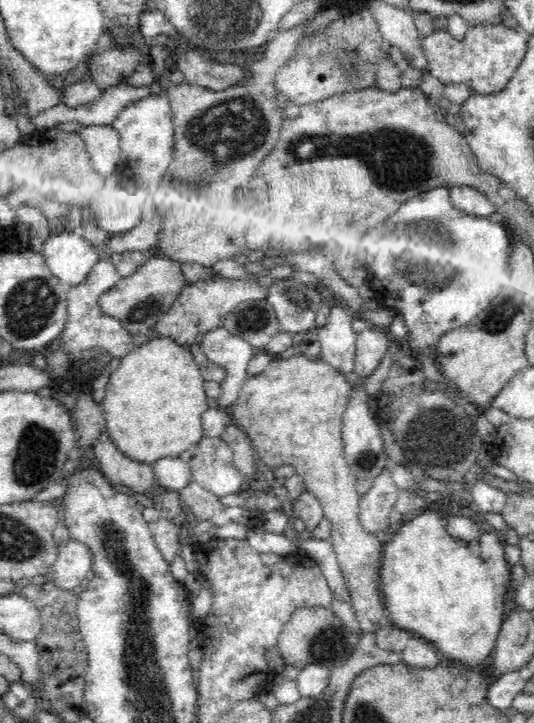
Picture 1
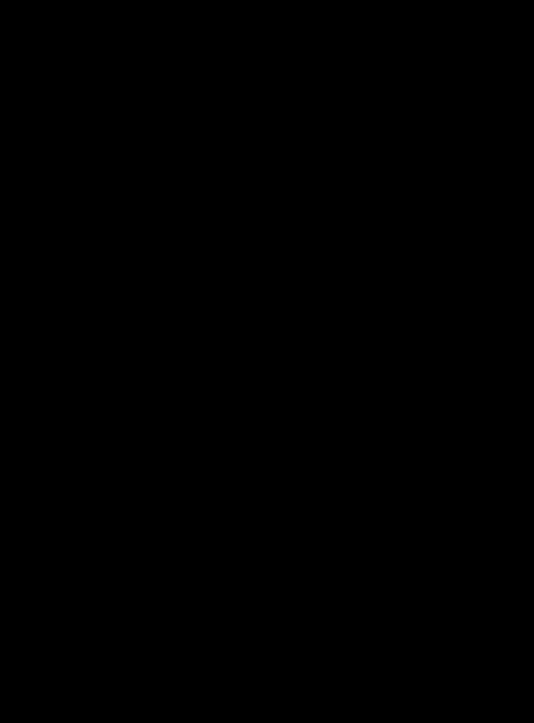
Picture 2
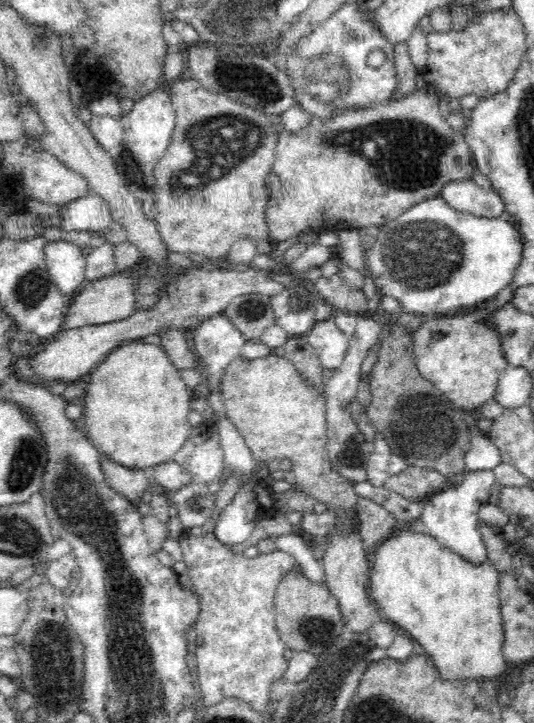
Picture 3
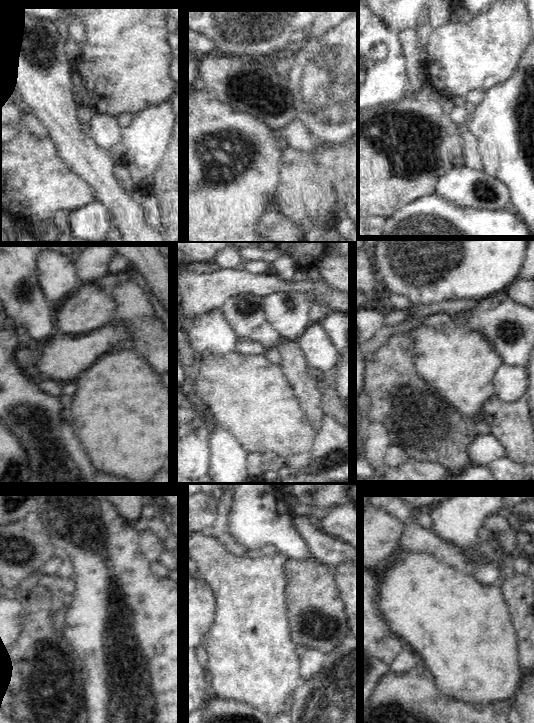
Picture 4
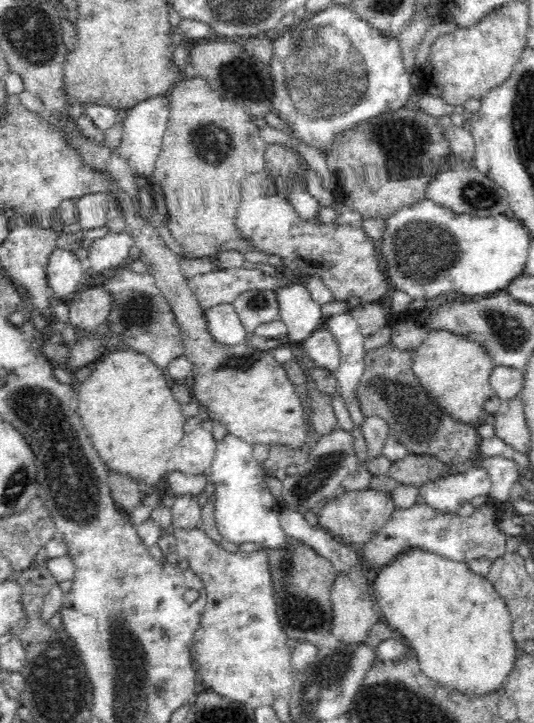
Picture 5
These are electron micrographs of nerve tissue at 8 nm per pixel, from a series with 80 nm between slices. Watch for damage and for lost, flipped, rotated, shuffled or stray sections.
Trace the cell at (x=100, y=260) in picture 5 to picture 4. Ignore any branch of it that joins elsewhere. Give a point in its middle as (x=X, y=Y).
(x=93, y=264)

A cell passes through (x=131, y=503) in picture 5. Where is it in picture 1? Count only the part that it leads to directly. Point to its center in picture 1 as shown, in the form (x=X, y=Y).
(x=135, y=477)

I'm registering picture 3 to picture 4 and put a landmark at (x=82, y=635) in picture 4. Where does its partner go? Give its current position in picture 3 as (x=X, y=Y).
(x=84, y=621)

